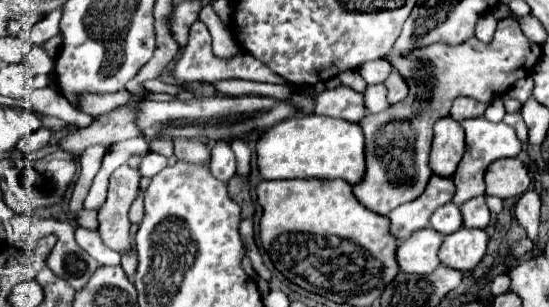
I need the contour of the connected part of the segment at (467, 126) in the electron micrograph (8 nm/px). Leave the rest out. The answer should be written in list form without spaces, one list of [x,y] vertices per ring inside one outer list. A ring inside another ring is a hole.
[[[468,118],[464,122],[460,122],[464,132],[466,132],[466,152],[464,158],[460,160],[452,180],[456,184],[456,194],[452,198],[452,202],[456,206],[464,204],[468,198],[476,198],[476,196],[484,196],[484,170],[488,168],[490,162],[498,160],[498,158],[512,158],[518,156],[522,150],[522,142],[516,138],[516,132],[512,130],[512,126],[506,126],[504,122],[488,122],[486,118]]]

